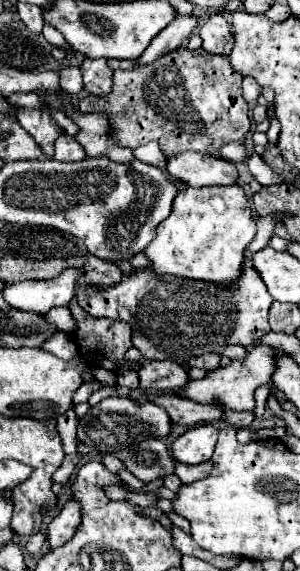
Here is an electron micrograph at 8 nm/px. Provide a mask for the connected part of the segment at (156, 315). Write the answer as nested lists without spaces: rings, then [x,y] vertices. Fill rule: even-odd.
[[[281,213],[261,217],[257,221],[257,235],[247,247],[247,261],[237,283],[229,287],[217,287],[213,283],[189,281],[181,277],[157,277],[151,267],[143,271],[133,271],[123,277],[119,285],[111,289],[77,289],[79,305],[93,317],[119,319],[131,325],[133,329],[133,347],[141,351],[141,357],[153,359],[171,359],[179,365],[187,365],[187,359],[199,353],[221,353],[227,345],[245,345],[261,339],[269,333],[269,307],[273,297],[265,289],[263,281],[251,267],[251,255],[267,245],[273,237],[275,223],[283,219]]]

